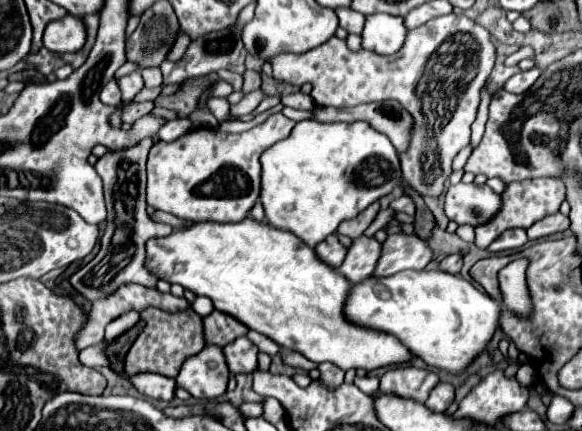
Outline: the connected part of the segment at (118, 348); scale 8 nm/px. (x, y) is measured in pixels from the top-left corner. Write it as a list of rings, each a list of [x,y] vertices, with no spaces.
[[[129,331],[123,333],[121,337],[117,337],[115,341],[103,341],[103,343],[105,343],[105,353],[107,353],[109,361],[111,361],[111,369],[121,375],[121,373],[125,371],[125,369],[123,369],[123,365],[125,365],[125,355],[127,355],[131,343],[133,343]]]

